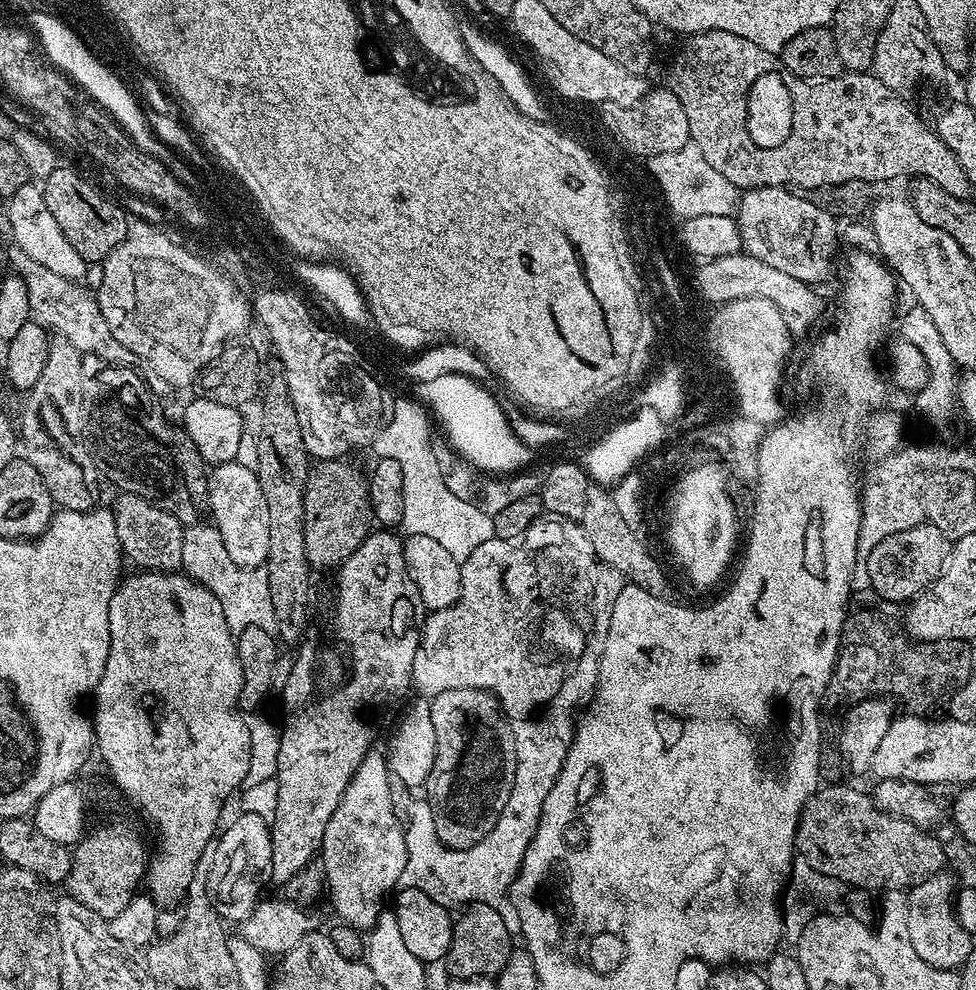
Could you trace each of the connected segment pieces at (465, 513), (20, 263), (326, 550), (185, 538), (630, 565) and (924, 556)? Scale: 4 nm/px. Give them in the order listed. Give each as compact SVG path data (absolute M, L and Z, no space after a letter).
M393 399L386 426L370 448L377 452L375 455L379 459L393 460L402 466L402 503L406 506L403 531L406 530L408 536L426 534L426 538L434 538L434 542L439 542L454 559L463 562L478 550L478 546L482 546L482 542L493 539L494 522L482 510L470 506L469 502L462 502L443 482L434 458L432 424L433 417L419 399Z
M18 247L9 248L11 271L22 278L32 316L39 323L55 333L59 339L70 342L70 346L77 348L81 354L99 358L111 365L132 366L137 363L136 355L126 350L126 346L122 346L122 342L118 342L114 334L110 334L110 326L106 326L106 318L102 318L99 299L83 283L54 274L49 267L42 266Z
M347 459L322 460L311 465L308 481L304 487L304 529L306 530L306 558L313 569L332 568L339 569L358 546L374 530L372 507L370 506L370 490L368 477L359 472Z
M197 522L185 527L182 534L182 562L180 568L193 580L206 586L222 602L222 614L226 614L226 626L234 634L246 630L246 626L258 626L275 633L274 602L270 598L270 582L263 567L243 568L230 558L222 534L211 522Z
M590 486L586 490L586 514L583 518L584 533L590 538L590 546L594 546L594 554L601 565L618 570L624 575L625 581L636 584L642 590L654 594L654 598L675 601L678 593L673 587L666 589L666 581L660 575L656 564L644 555L644 550L633 540L631 532L624 526L624 521L617 516L616 508L606 495L608 488Z
M927 522L918 526L910 526L910 530L898 530L896 534L890 534L884 538L884 544L872 553L871 572L872 580L875 581L876 588L883 592L884 596L904 597L912 595L917 588L929 585L934 582L939 573L942 572L942 564L950 547L950 541L943 536L938 527Z

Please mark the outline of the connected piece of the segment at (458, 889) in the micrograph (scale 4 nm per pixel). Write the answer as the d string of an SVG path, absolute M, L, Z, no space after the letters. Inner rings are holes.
M553 702L535 718L525 718L512 724L516 751L514 786L510 790L510 798L506 798L506 806L494 830L490 830L490 834L486 834L482 842L478 842L473 848L447 848L436 836L431 803L424 798L413 803L404 834L408 857L402 870L400 888L417 888L422 890L422 894L430 894L434 902L445 906L494 906L494 910L502 914L502 922L506 922L508 929L513 934L519 933L518 910L514 910L510 895L512 880L524 861L530 842L536 836L542 806L572 745L574 720L573 717L568 717L572 708L560 703ZM480 864L484 864L484 872L480 869Z

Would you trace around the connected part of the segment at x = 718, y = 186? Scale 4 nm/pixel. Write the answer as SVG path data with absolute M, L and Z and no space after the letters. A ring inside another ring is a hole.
M689 142L682 150L670 150L670 154L658 154L648 157L648 167L656 172L660 183L668 192L672 207L684 216L684 220L697 218L698 215L731 216L738 208L738 189L732 185L706 158L698 146Z

